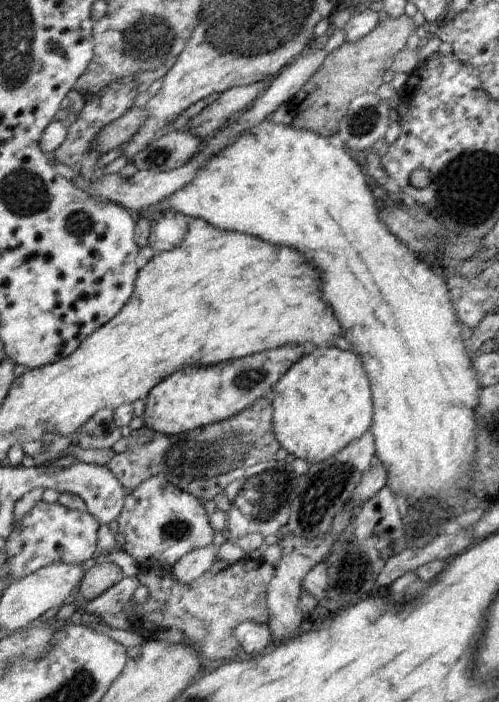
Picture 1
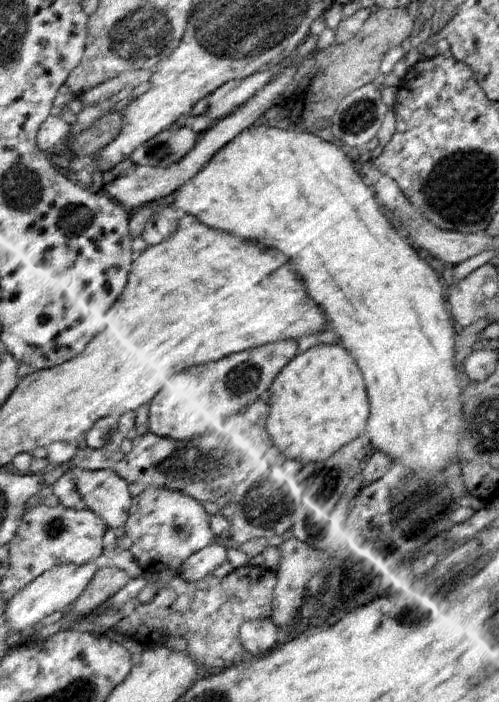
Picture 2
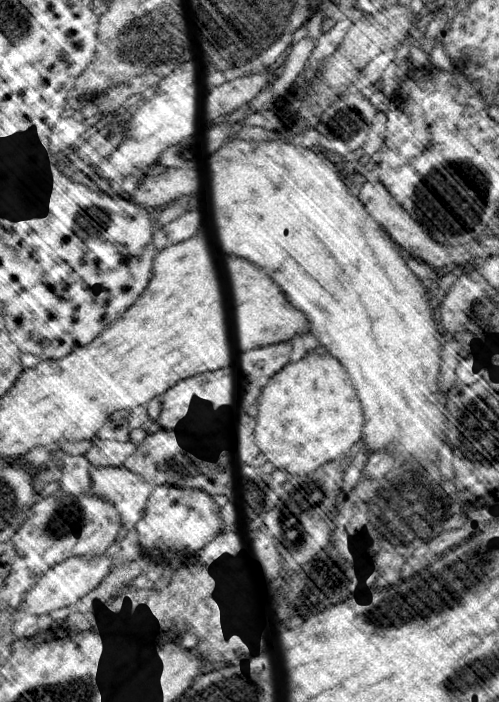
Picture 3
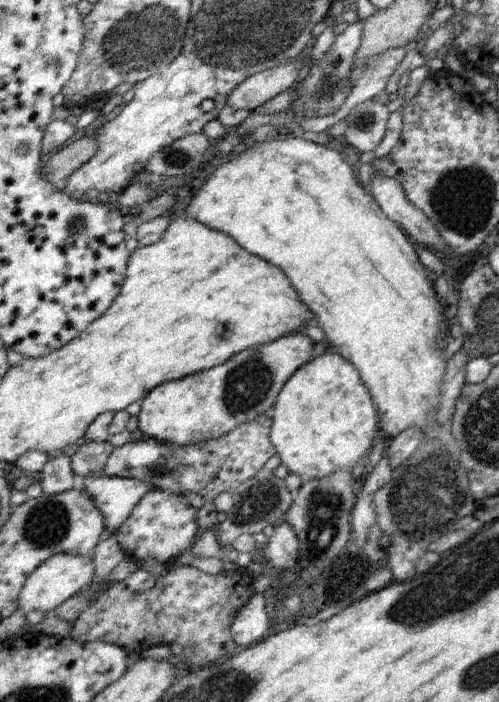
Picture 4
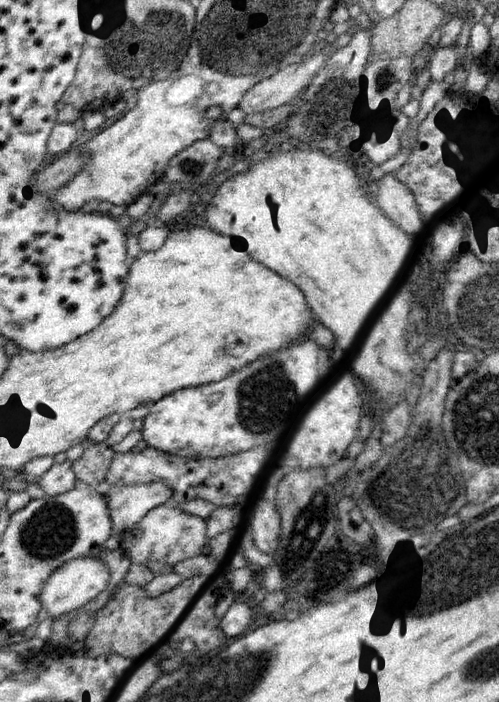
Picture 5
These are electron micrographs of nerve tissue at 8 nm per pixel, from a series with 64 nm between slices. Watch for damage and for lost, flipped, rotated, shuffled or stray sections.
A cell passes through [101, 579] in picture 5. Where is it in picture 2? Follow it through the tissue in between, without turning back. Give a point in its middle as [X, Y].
[56, 591]

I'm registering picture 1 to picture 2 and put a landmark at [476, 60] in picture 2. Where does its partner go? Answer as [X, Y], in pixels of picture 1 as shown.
[481, 64]

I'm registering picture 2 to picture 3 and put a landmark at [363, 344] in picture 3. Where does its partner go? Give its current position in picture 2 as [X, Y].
[371, 338]

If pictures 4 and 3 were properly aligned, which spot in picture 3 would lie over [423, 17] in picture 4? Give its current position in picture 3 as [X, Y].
[411, 19]

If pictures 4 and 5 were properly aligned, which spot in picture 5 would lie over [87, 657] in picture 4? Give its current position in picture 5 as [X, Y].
[102, 669]

